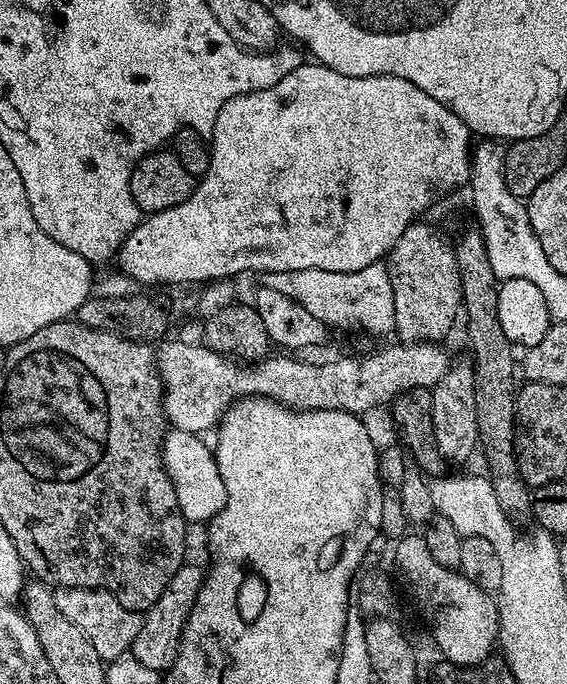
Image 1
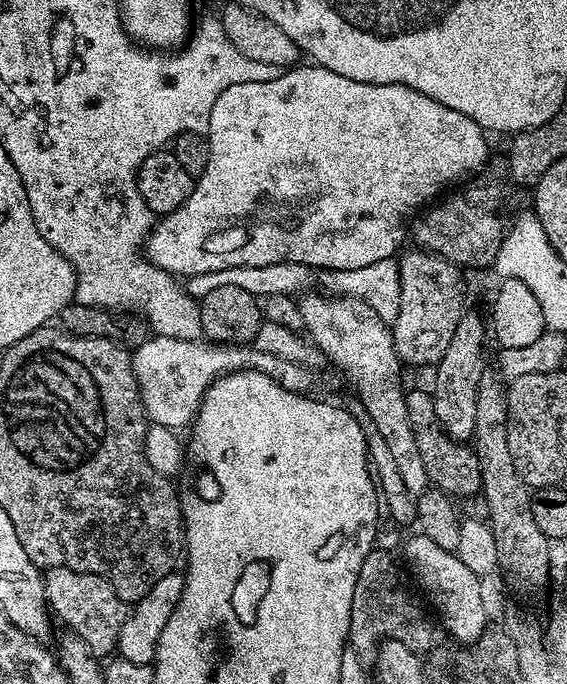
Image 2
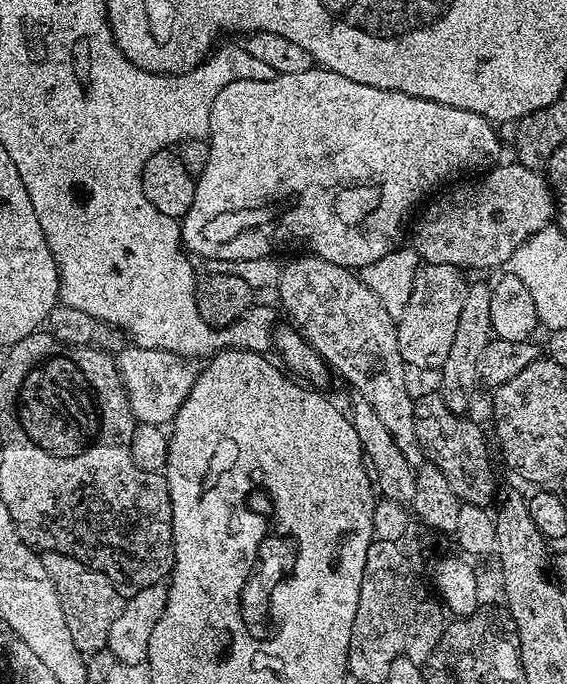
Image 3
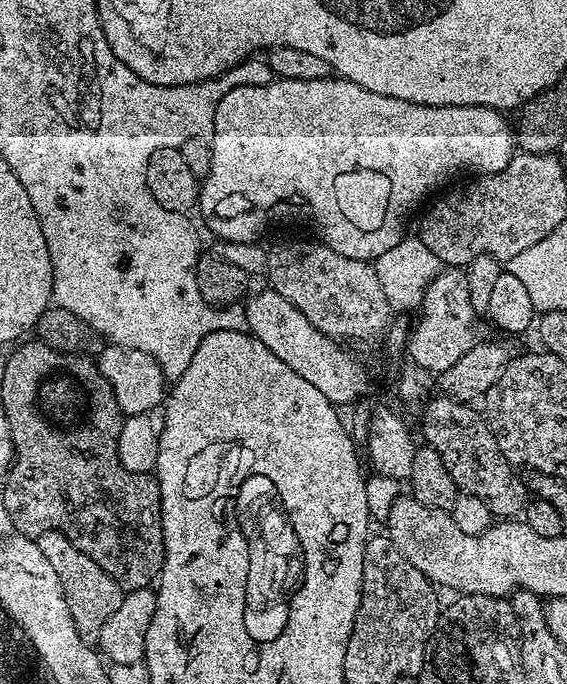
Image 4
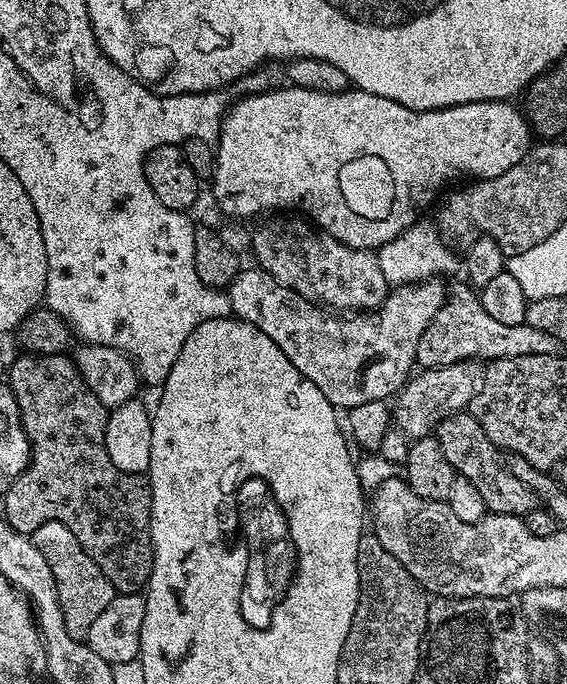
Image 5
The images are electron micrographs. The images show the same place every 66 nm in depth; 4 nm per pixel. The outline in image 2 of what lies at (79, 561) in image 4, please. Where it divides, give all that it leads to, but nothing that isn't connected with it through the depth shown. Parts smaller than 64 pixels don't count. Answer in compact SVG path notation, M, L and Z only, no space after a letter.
M50 568L43 573L45 596L51 615L68 627L67 631L86 644L93 656L108 658L117 651L116 643L129 609L118 598L114 586L100 576L75 572L69 568Z

